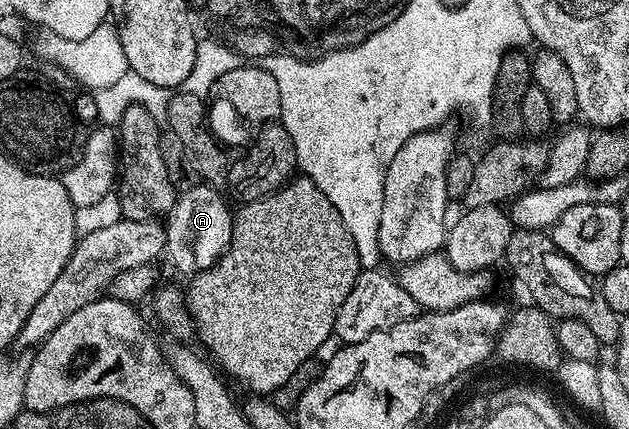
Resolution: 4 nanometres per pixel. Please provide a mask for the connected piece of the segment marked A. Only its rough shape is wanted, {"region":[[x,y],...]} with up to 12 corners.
{"region":[[192,183],[165,217],[166,259],[198,274],[231,241],[233,208]]}

